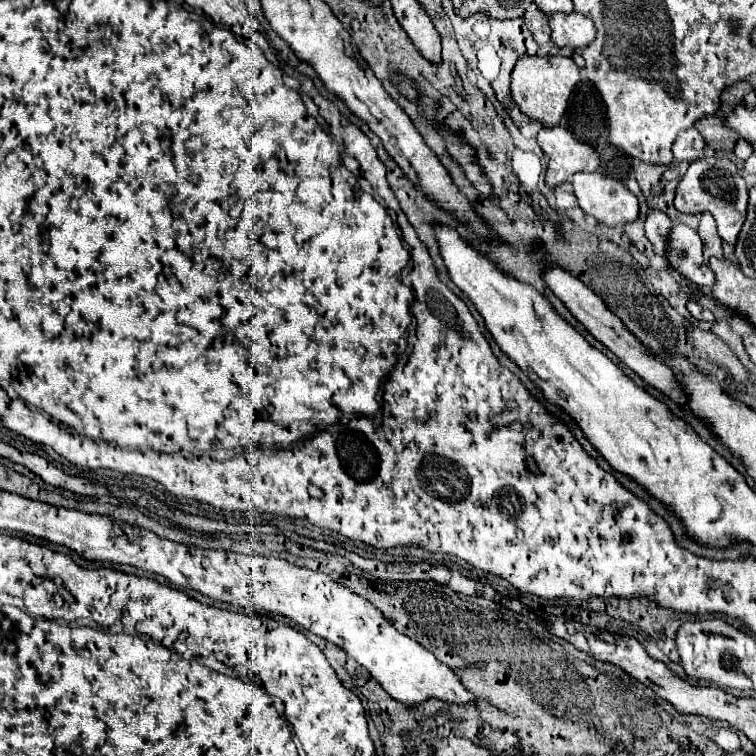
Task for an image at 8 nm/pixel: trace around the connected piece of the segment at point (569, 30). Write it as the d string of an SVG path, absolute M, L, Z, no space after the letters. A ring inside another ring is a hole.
M572 12L572 14L552 14L550 16L552 42L560 48L586 48L596 38L596 26L590 18Z

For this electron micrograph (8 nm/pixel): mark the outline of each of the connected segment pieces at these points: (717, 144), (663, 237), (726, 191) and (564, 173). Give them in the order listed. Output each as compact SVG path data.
M710 116L710 118L702 118L698 120L698 124L694 124L694 128L704 136L706 144L714 150L726 150L732 152L736 142L738 142L738 134L734 130L730 130L728 126L724 126L722 116Z
M650 210L646 218L646 238L652 242L654 252L662 258L666 258L668 252L668 236L670 236L672 222L664 212Z
M706 158L694 160L684 174L684 178L678 184L674 206L678 212L710 212L718 224L718 234L724 242L736 244L736 236L746 220L746 206L748 206L748 188L744 178L740 176L738 170L726 170L726 168L716 168L710 166Z
M562 126L542 128L536 138L542 152L548 156L546 184L550 188L572 180L576 172L594 172L600 164L598 152L592 146L578 142L570 130Z

